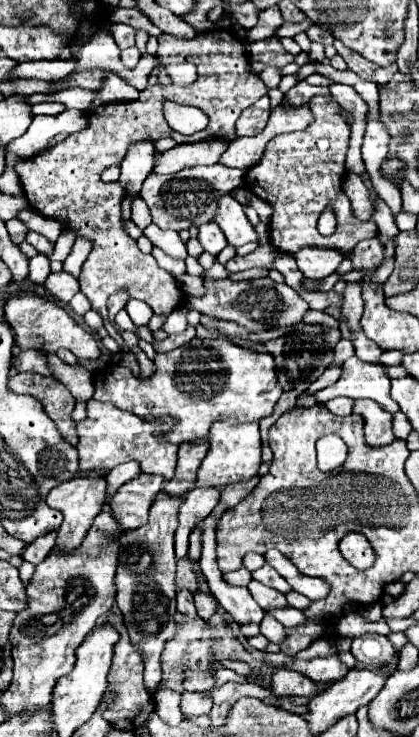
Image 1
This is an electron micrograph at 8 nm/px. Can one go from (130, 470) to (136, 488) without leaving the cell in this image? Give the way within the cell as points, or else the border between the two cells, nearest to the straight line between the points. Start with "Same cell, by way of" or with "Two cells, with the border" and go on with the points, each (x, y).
Two cells, with the border (108, 496), (111, 496), (123, 483), (136, 479), (142, 472)

